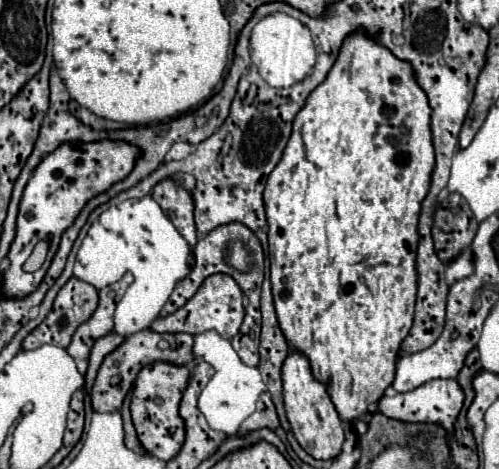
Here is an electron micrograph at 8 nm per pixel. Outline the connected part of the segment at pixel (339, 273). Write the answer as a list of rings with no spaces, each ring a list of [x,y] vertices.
[[[362,27],[352,31],[342,47],[340,53],[326,75],[326,79],[308,95],[302,111],[294,117],[292,135],[288,145],[282,153],[280,163],[268,175],[266,189],[264,189],[264,207],[268,219],[268,245],[270,245],[270,275],[272,275],[272,295],[278,313],[280,329],[292,351],[300,351],[310,359],[314,377],[328,387],[328,393],[336,405],[338,415],[348,421],[356,423],[358,415],[370,411],[374,403],[382,397],[384,389],[394,381],[394,365],[398,359],[400,343],[408,335],[414,317],[414,303],[416,303],[416,287],[418,287],[418,273],[416,273],[416,249],[418,249],[418,217],[424,197],[430,189],[430,175],[434,171],[434,147],[432,147],[432,133],[430,133],[430,103],[426,93],[416,81],[416,73],[404,59],[394,57],[392,51],[386,51],[376,37],[368,35]]]

